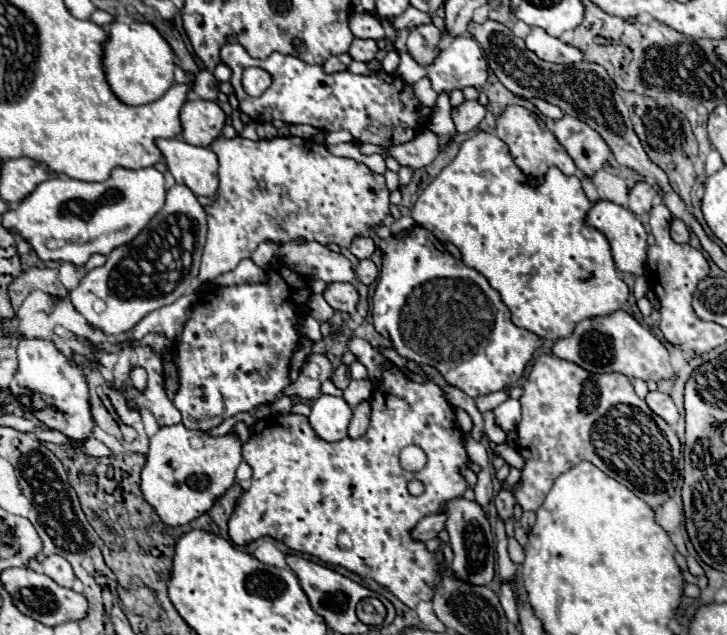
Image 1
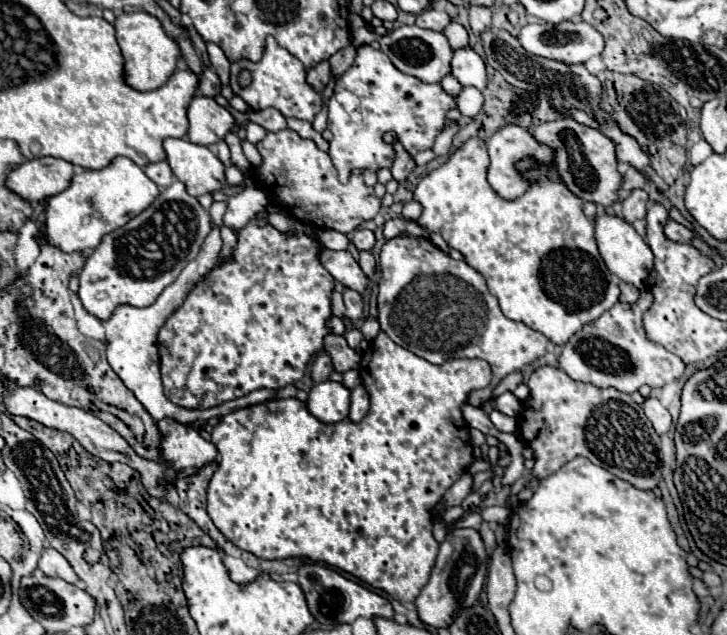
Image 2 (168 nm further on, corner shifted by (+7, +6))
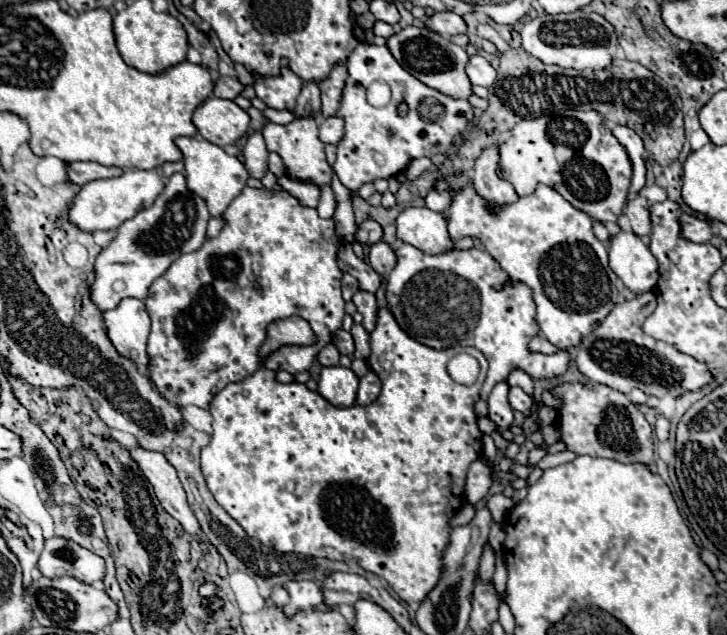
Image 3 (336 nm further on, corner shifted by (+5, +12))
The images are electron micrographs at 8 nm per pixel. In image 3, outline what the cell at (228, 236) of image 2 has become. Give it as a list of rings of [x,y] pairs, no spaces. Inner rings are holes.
[[[180,136],[176,138],[176,146],[182,152],[182,162],[186,168],[186,184],[188,188],[198,194],[200,198],[206,200],[208,210],[214,218],[220,218],[222,212],[230,206],[230,202],[240,194],[240,190],[246,186],[248,180],[248,172],[246,166],[236,158],[236,156],[228,156],[220,146],[208,142],[208,140],[200,140],[200,138],[188,138],[188,136]]]

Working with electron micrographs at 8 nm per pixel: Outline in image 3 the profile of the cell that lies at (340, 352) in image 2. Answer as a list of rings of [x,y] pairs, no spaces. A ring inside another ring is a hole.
[[[336,330],[334,332],[334,336],[332,336],[332,344],[338,348],[338,352],[340,354],[344,354],[344,356],[354,356],[354,340],[352,340],[352,336],[350,336],[350,332],[346,332],[346,330]]]

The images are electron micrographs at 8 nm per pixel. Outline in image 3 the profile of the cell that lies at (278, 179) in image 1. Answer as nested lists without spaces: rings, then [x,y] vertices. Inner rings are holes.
[[[312,116],[308,118],[300,118],[294,120],[286,126],[278,126],[278,124],[266,124],[262,128],[264,140],[266,140],[266,148],[268,152],[276,152],[286,168],[286,176],[292,180],[302,180],[302,182],[312,182],[316,186],[324,186],[324,184],[332,184],[332,166],[326,162],[326,154],[324,154],[324,144],[318,138],[318,124]]]

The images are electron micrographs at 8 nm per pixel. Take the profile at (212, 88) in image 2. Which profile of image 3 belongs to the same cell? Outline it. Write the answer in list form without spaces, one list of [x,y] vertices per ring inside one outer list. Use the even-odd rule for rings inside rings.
[[[220,76],[220,78],[214,82],[214,96],[218,96],[218,98],[228,98],[228,100],[232,100],[232,98],[238,96],[242,90],[244,90],[244,86],[242,86],[236,78],[230,78],[230,76]]]

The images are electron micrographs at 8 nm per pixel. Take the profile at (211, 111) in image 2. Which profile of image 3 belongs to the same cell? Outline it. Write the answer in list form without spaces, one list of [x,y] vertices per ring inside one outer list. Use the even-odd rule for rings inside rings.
[[[210,96],[194,110],[192,122],[204,140],[224,148],[246,134],[250,116],[232,100]]]

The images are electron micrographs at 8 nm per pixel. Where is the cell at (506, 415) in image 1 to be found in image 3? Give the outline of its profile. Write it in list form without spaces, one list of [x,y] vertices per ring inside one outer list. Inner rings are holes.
[[[510,388],[508,402],[510,402],[512,410],[520,410],[520,412],[526,414],[528,408],[530,408],[530,404],[532,404],[532,398],[522,388]]]

